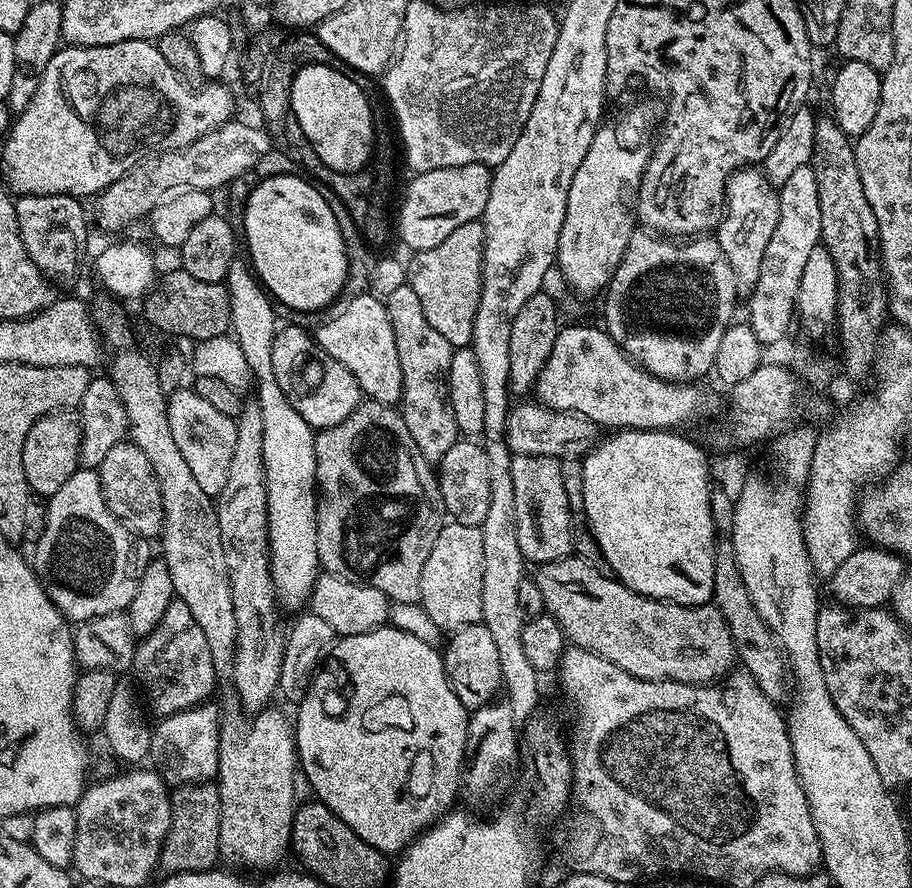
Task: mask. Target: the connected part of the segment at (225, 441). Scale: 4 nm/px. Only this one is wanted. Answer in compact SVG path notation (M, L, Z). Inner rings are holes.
M199 402L193 404L169 403L170 434L174 434L174 443L182 450L186 466L194 473L198 486L206 490L210 497L219 497L226 486L226 474L230 474L230 460L234 458L236 441L236 421L231 416L221 414L214 406Z

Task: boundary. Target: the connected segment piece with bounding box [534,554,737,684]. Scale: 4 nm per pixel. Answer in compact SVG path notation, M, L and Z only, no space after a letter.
M573 554L549 564L541 564L535 569L534 579L542 590L544 612L556 619L558 626L562 626L564 639L569 645L590 650L622 666L622 670L631 676L643 680L711 684L723 680L733 671L737 663L736 647L730 626L726 626L726 618L722 618L722 610L718 610L715 603L690 606L643 596L630 590L607 571L599 572L592 562L591 559Z

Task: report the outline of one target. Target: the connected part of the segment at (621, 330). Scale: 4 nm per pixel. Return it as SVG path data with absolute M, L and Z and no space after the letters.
M636 230L602 299L603 327L635 364L663 380L696 382L701 379L699 376L713 371L722 334L734 320L732 311L736 308L738 293L734 270L730 270L730 262L726 262L722 246L711 235L704 234L687 242L673 242L648 230Z

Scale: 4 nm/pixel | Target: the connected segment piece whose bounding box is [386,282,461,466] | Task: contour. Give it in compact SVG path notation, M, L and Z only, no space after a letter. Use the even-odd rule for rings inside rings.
M403 284L386 297L390 326L394 326L394 342L398 346L398 362L402 366L402 394L398 411L410 438L418 446L422 458L429 464L439 465L440 459L461 439L458 422L454 422L454 410L448 401L448 375L453 347L422 314L422 302L410 285Z

